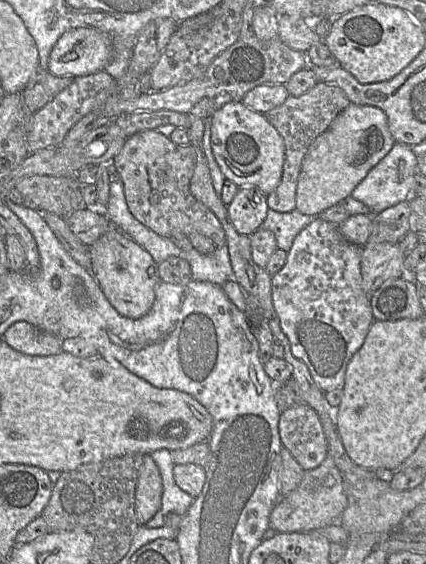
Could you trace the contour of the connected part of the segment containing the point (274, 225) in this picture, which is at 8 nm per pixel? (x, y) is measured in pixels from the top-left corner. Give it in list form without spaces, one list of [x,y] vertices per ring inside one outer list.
[[[269,208],[267,216],[260,228],[272,231],[277,241],[277,247],[289,252],[295,237],[314,218],[302,214],[297,209],[291,212],[277,212]]]

